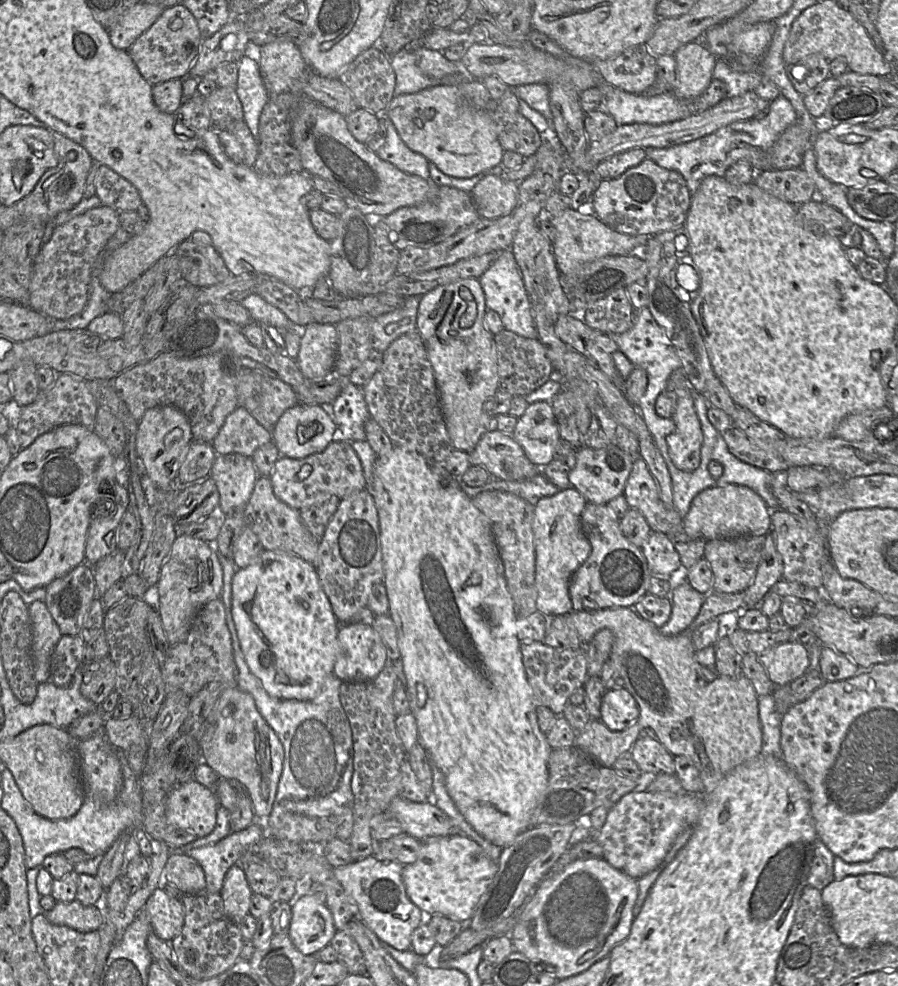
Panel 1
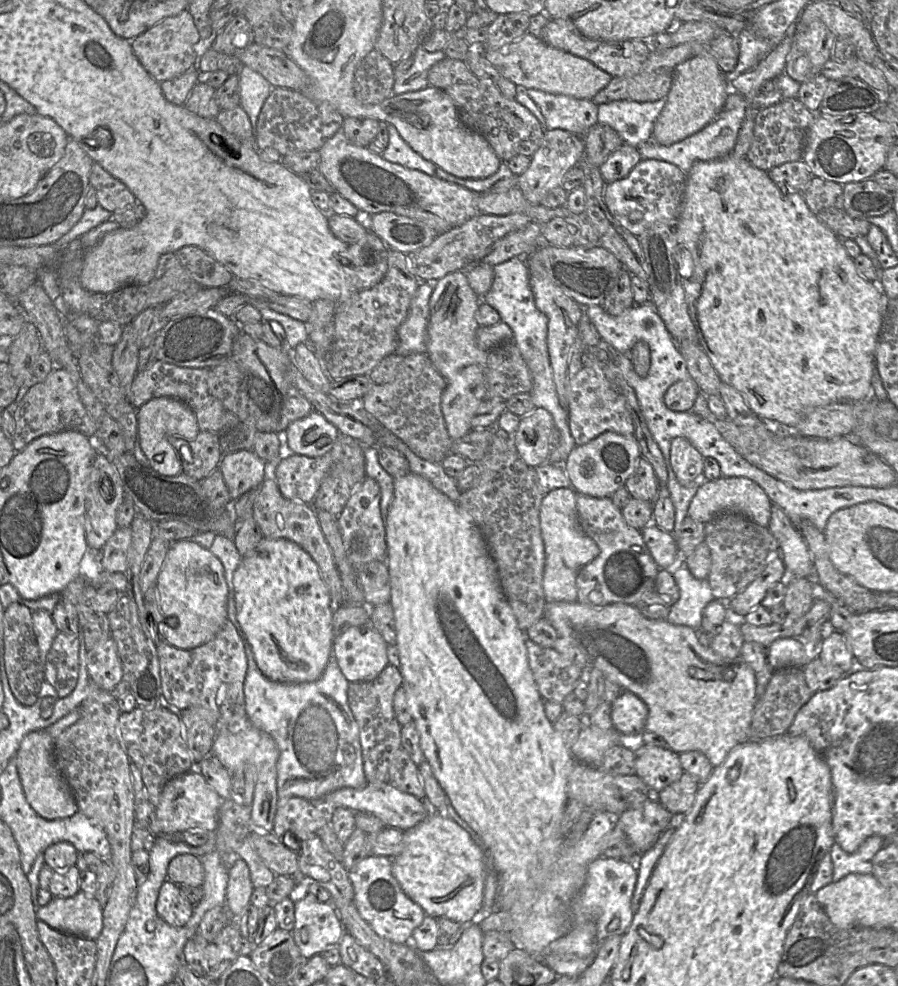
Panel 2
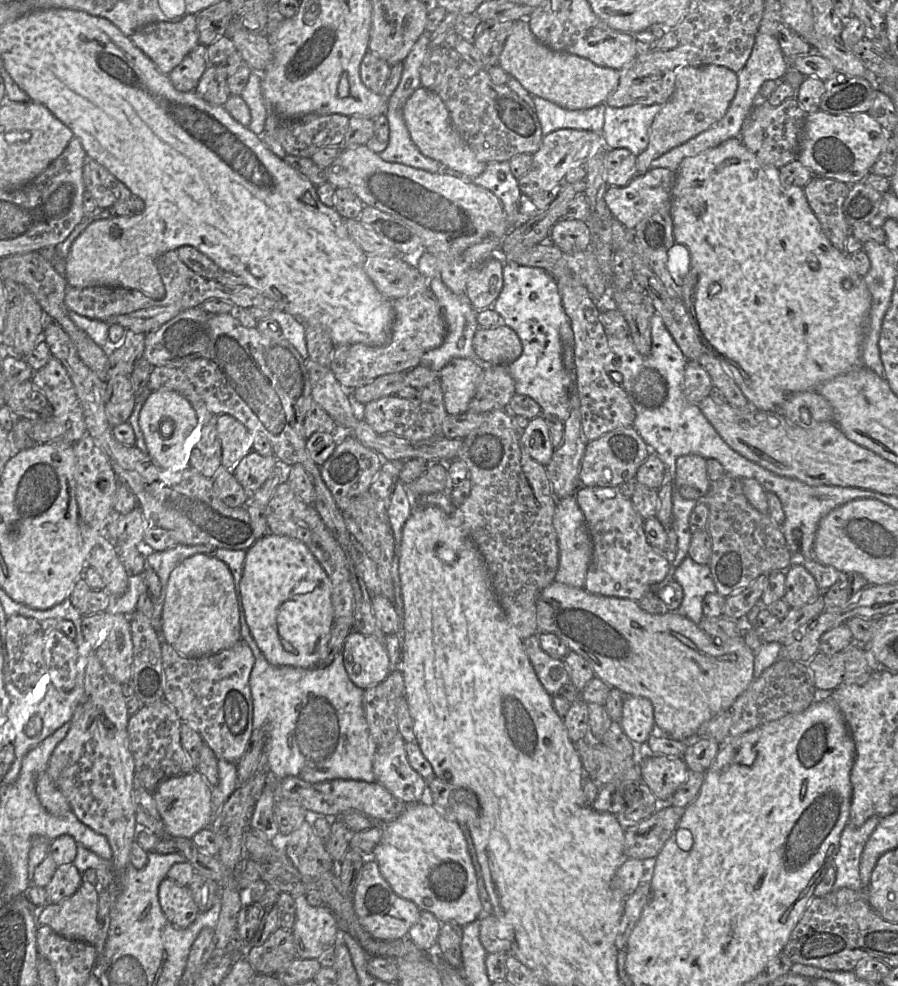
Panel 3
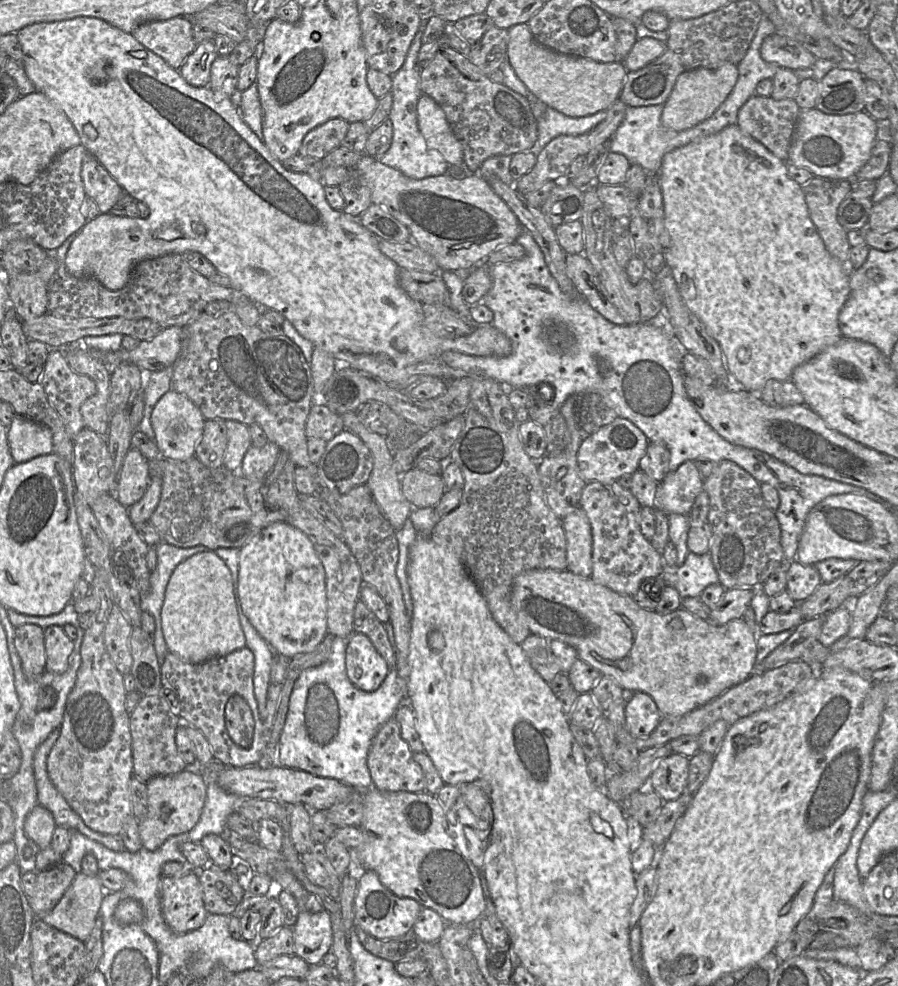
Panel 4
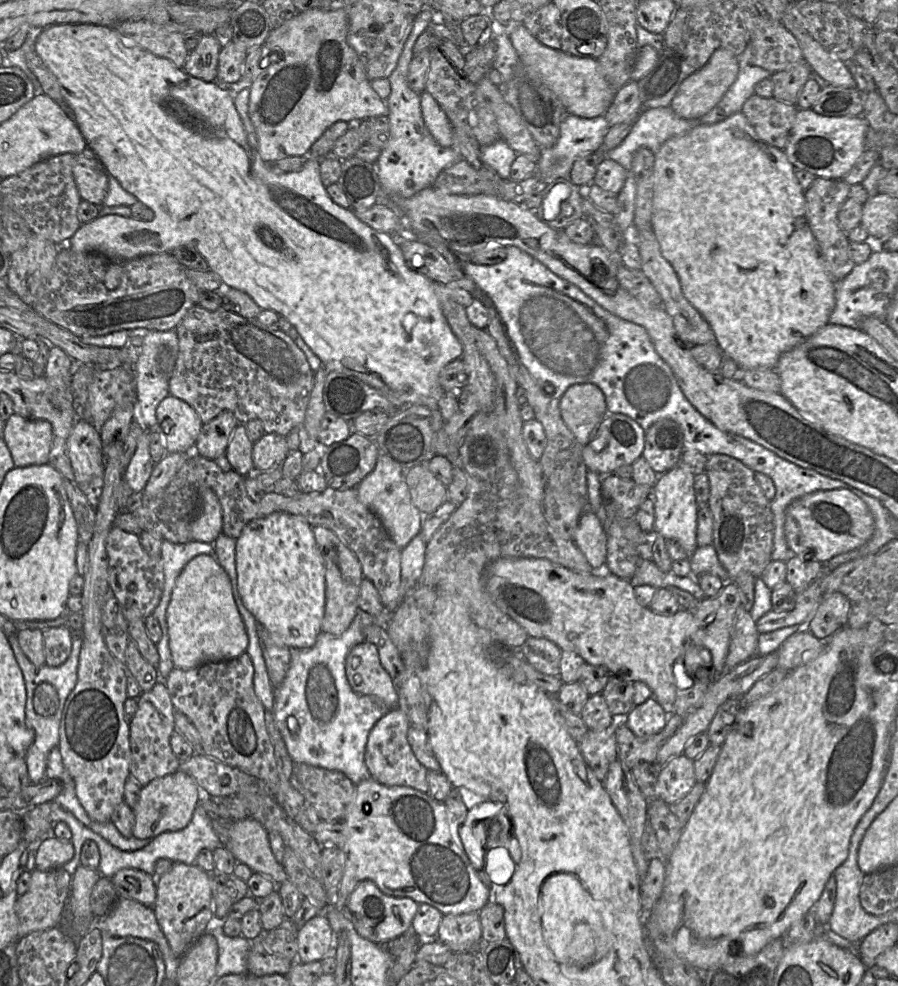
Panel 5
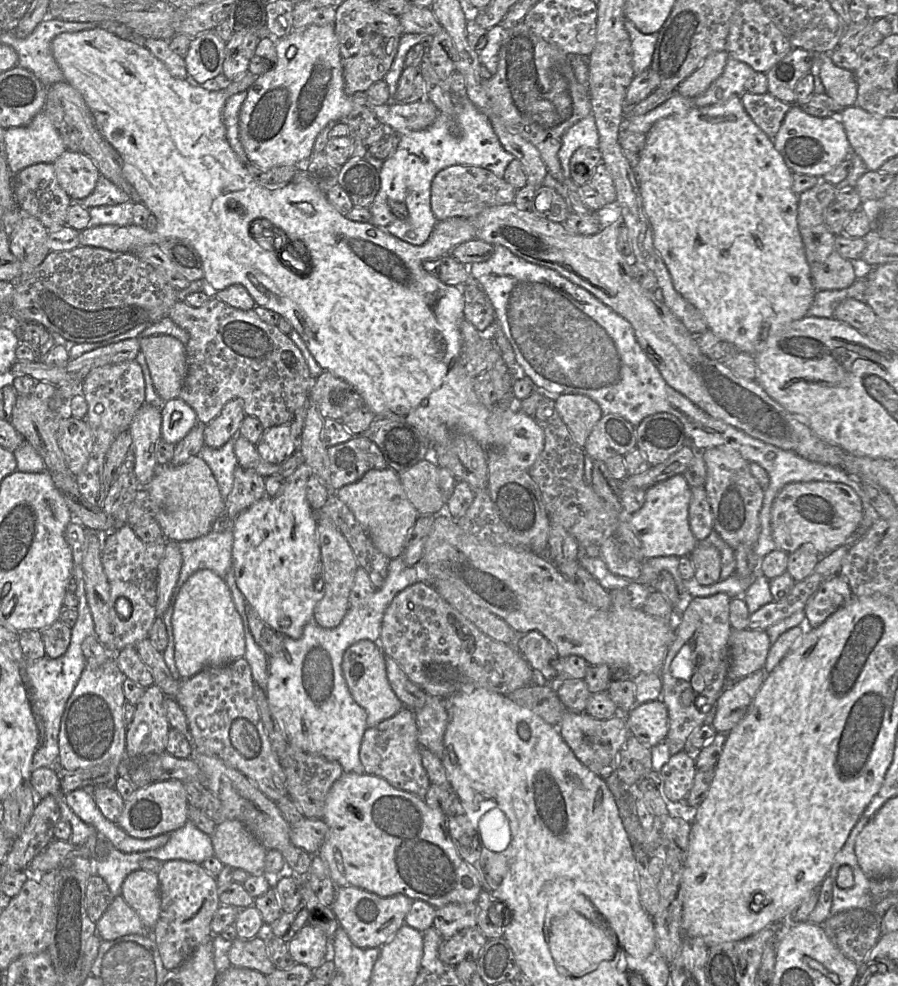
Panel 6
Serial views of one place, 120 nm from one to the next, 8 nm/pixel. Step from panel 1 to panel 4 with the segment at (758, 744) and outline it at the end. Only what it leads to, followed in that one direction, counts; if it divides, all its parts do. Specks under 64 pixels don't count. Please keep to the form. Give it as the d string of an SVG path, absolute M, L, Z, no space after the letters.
M531 569L522 572L513 581L511 602L518 617L532 634L540 635L548 640L560 640L569 644L575 648L579 658L599 670L602 676L613 679L623 690L643 692L650 695L663 716L682 716L687 714L716 699L730 688L743 683L755 673L758 636L743 618L718 626L691 614L684 608L679 608L671 613L660 614L640 607L632 596L619 594L606 586L596 583L591 577L582 577L569 570Z

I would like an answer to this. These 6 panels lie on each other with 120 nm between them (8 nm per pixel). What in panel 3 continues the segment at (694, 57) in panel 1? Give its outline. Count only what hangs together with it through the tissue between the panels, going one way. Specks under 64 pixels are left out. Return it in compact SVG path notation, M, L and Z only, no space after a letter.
M711 64L680 68L676 74L672 96L662 105L650 126L647 148L636 156L637 175L645 174L655 158L707 130L719 121L734 98L737 85L737 72L725 66Z

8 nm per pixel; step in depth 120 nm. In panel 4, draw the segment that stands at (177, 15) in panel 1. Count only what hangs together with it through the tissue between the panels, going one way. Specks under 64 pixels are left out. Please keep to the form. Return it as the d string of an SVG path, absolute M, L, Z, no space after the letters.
M190 17L143 22L130 34L176 70L197 46Z

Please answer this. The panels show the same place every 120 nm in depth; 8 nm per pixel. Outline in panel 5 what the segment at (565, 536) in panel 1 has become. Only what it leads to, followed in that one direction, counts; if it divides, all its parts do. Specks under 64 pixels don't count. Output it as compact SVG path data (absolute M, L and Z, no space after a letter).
M592 511L584 512L578 522L573 542L577 545L579 550L583 553L593 570L603 571L606 563L607 555L607 537L605 531L599 521L598 517Z

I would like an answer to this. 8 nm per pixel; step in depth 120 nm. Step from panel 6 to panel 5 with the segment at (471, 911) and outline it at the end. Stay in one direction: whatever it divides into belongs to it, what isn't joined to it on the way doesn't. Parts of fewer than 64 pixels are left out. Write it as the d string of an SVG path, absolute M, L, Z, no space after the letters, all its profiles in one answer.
M479 913L443 915L437 940L449 946L454 953L473 952L472 949L482 940Z

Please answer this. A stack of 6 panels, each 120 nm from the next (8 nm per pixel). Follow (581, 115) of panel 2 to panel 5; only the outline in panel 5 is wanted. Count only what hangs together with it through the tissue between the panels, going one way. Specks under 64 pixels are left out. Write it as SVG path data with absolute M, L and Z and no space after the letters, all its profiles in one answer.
M568 114L560 125L559 137L555 145L550 148L541 148L537 174L542 182L552 182L562 178L568 179L573 163L577 158L588 153L599 153L610 127L604 115L583 118Z

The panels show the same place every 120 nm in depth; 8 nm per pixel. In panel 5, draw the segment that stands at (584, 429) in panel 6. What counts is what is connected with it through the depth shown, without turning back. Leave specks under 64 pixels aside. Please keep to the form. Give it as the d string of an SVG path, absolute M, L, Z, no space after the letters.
M594 384L569 387L559 400L562 419L576 440L586 446L591 432L608 415L605 396Z

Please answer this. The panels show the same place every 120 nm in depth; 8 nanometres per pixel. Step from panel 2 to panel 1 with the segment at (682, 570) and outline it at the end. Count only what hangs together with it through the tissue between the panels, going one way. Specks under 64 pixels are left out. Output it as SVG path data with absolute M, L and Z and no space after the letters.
M683 577L674 581L670 593L671 615L659 628L665 636L675 636L686 631L699 614L706 595L695 590Z

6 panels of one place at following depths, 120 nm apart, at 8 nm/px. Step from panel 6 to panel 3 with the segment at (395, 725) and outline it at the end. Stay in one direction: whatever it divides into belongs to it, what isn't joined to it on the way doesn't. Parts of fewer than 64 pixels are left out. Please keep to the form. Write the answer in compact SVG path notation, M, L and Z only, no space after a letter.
M397 734L387 748L376 751L373 773L376 781L396 799L406 803L418 803L422 798L426 781L409 764L406 742Z

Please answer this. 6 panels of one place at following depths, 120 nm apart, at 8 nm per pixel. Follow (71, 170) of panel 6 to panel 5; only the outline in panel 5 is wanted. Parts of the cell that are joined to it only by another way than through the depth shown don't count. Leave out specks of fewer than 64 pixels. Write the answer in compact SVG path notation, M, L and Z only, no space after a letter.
M90 148L76 155L72 172L80 198L101 207L109 175Z

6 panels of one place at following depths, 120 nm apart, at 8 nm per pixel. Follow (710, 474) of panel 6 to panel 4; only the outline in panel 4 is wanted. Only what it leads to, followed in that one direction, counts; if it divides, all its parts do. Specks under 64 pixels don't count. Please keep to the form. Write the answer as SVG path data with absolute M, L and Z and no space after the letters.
M723 460L715 463L711 475L704 480L703 490L709 496L708 522L712 528L710 554L720 584L725 589L758 588L778 569L788 565L782 546L781 529L776 514L765 503L760 483L736 463Z

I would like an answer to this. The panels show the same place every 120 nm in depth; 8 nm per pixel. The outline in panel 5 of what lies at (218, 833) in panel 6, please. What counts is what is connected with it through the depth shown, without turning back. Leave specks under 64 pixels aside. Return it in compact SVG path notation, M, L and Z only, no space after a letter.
M253 818L236 820L230 825L225 847L238 862L247 865L254 873L268 877L276 885L287 879L282 864L276 861L271 851L268 832Z

